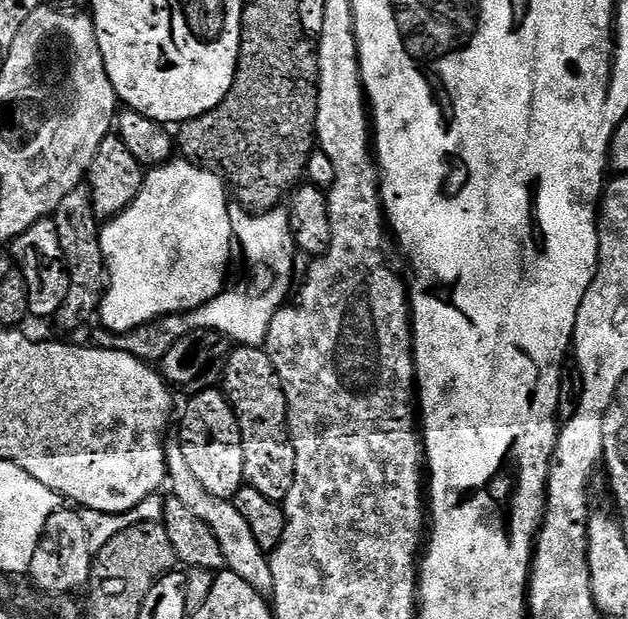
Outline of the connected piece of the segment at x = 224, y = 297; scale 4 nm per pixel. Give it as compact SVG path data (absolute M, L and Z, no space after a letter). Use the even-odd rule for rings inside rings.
M240 206L230 207L231 226L236 247L245 255L245 273L237 285L226 287L214 300L207 302L193 312L180 316L162 316L149 324L139 326L130 332L114 334L98 331L96 343L103 348L118 348L120 352L130 352L135 358L146 362L160 362L167 350L179 338L197 328L215 330L233 341L234 345L260 348L267 338L271 318L282 304L290 299L295 275L293 256L295 245L289 232L289 213L284 207L272 208L269 212L252 213ZM289 287L290 292L289 292Z

